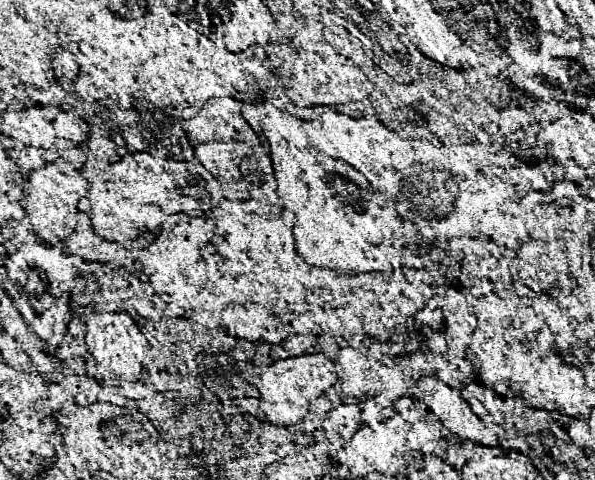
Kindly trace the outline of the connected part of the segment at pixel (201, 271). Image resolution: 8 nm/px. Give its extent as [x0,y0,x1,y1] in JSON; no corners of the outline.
[125,200,433,342]

